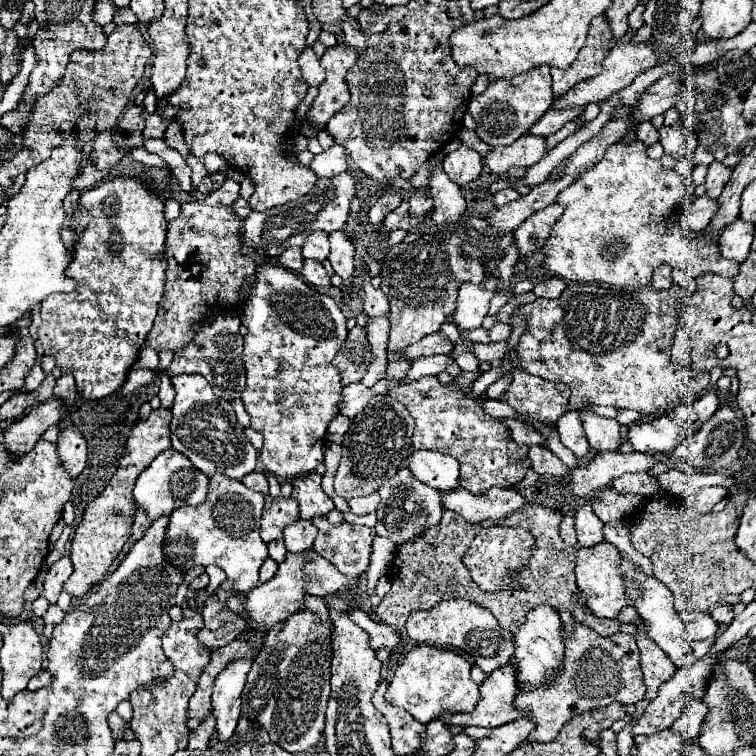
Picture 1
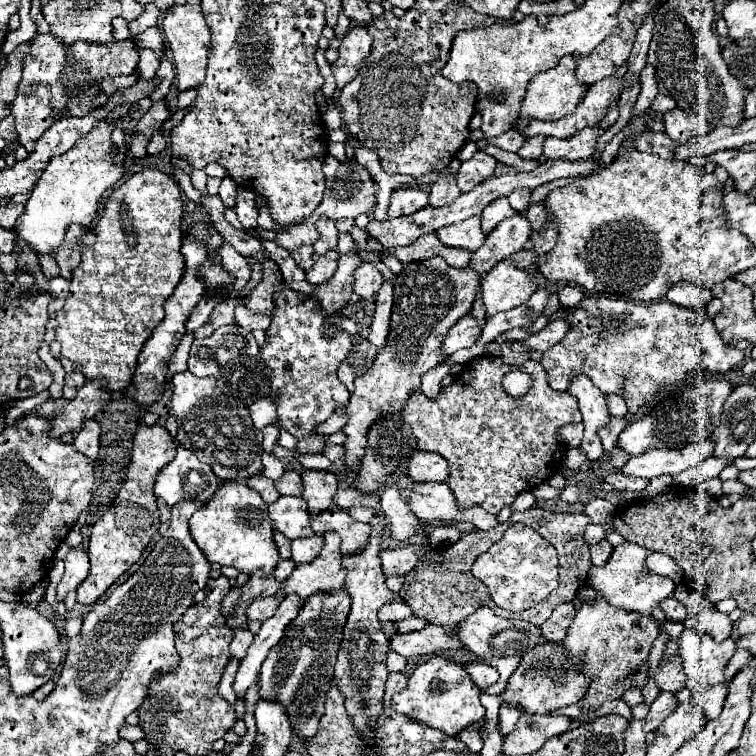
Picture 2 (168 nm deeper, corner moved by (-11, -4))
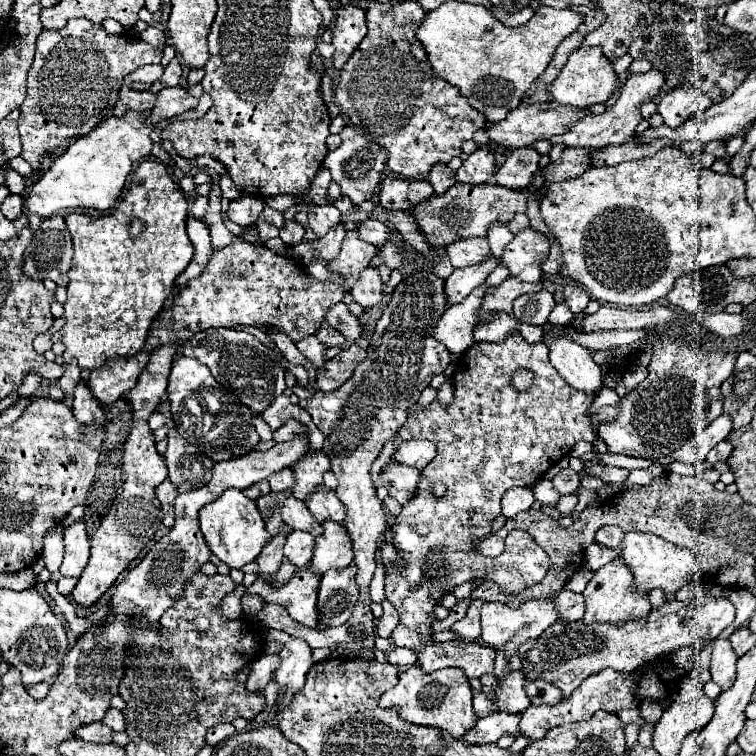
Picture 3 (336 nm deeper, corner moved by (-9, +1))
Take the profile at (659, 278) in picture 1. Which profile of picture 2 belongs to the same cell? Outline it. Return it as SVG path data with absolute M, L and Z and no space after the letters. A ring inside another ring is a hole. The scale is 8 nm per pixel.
M678 282L666 294L668 302L672 302L676 306L696 308L696 310L706 310L706 306L712 298L714 298L712 290L704 288L704 286L696 286L696 282Z

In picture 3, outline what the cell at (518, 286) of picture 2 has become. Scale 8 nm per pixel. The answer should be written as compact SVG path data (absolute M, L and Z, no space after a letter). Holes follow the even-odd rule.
M532 229L520 231L502 253L502 263L512 277L520 277L524 283L540 283L540 263L548 255L548 239Z

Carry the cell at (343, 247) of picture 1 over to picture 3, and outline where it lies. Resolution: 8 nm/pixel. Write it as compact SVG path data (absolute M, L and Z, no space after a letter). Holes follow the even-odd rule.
M368 267L360 273L358 281L350 289L352 297L356 303L360 303L364 309L374 307L382 301L382 283L380 283L380 273L374 267Z

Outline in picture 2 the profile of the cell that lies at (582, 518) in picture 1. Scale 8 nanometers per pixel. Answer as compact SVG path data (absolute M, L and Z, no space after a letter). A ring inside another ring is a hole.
M600 542L596 546L590 546L590 552L592 552L592 564L594 566L604 566L612 554L612 546L610 542Z

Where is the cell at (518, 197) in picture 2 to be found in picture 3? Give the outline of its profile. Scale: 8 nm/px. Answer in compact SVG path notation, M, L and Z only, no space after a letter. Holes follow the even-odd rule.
M520 147L510 153L504 165L496 171L496 183L508 189L526 189L530 185L532 173L538 171L540 153L532 147Z

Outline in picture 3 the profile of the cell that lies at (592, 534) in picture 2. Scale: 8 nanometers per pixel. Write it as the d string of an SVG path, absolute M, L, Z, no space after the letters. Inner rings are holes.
M602 527L596 531L596 543L600 545L606 545L606 547L612 547L612 549L620 549L622 547L622 537L624 537L624 531L618 529L618 527Z

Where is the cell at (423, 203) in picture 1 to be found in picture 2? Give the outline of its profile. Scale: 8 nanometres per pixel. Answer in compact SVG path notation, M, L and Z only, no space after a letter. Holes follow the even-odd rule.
M446 170L438 176L438 180L430 186L430 206L446 206L460 194L460 188L456 186L456 176Z

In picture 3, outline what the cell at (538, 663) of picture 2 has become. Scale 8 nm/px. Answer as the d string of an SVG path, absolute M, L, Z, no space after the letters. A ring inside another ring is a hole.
M698 597L692 603L666 601L660 609L652 609L646 621L628 621L622 627L582 625L556 621L538 639L530 639L518 651L522 659L522 675L528 681L546 681L570 697L572 691L590 675L602 669L632 673L652 663L662 653L718 637L734 621L734 605L726 597Z

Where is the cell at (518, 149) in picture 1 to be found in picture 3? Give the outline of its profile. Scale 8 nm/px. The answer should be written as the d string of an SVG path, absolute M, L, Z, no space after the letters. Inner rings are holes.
M648 71L648 73L642 73L642 75L630 75L626 79L624 87L620 89L618 101L606 113L592 115L592 117L584 117L582 121L578 121L578 125L570 133L564 133L562 137L552 137L550 139L552 145L562 143L566 147L592 147L592 149L598 149L598 147L618 145L618 143L628 141L630 137L636 135L634 129L636 129L636 125L642 119L642 115L640 115L642 103L654 99L656 93L662 89L662 85L664 85L664 77L658 71Z

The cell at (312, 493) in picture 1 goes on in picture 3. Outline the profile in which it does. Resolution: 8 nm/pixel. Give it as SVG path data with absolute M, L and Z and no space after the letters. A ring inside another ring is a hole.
M310 453L292 465L296 475L296 487L292 495L306 501L320 485L326 471L330 471L330 459L324 453Z

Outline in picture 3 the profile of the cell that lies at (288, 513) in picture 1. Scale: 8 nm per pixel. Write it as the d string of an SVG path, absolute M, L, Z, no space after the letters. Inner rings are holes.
M288 497L284 501L284 507L282 507L282 521L290 527L290 529L300 529L300 531L306 531L314 537L322 535L324 529L322 525L312 517L312 513L308 511L306 503L296 499L296 497Z

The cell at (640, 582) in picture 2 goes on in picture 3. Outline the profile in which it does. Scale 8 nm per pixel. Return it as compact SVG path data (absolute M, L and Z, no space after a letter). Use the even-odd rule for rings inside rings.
M626 533L622 551L618 555L630 569L634 577L634 591L638 593L650 593L652 589L662 589L664 593L676 593L682 589L698 571L698 565L694 561L694 555L688 549L676 547L656 535L648 533Z

